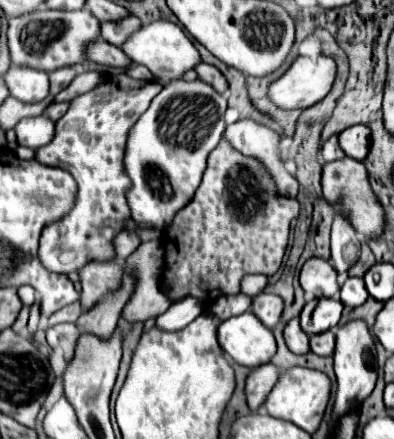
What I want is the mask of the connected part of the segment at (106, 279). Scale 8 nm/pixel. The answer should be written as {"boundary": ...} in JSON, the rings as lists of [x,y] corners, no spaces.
{"boundary":[[[106,260],[106,262],[88,262],[78,270],[80,284],[82,284],[82,308],[92,308],[104,294],[112,292],[120,284],[122,266],[118,260]]]}

